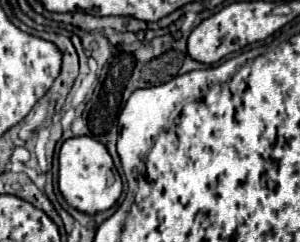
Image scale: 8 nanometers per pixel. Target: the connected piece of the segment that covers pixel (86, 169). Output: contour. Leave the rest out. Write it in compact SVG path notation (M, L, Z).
M77 136L65 140L59 152L59 190L69 206L83 214L97 214L109 210L119 200L123 184L107 148L95 142L95 138Z

